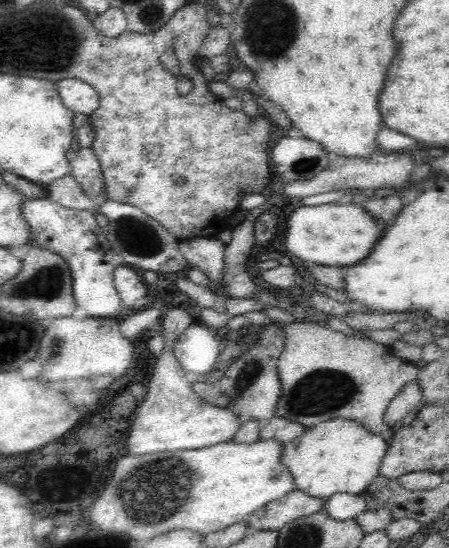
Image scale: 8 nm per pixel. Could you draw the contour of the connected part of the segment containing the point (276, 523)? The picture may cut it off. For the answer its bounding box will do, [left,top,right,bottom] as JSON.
[246,489,325,531]

